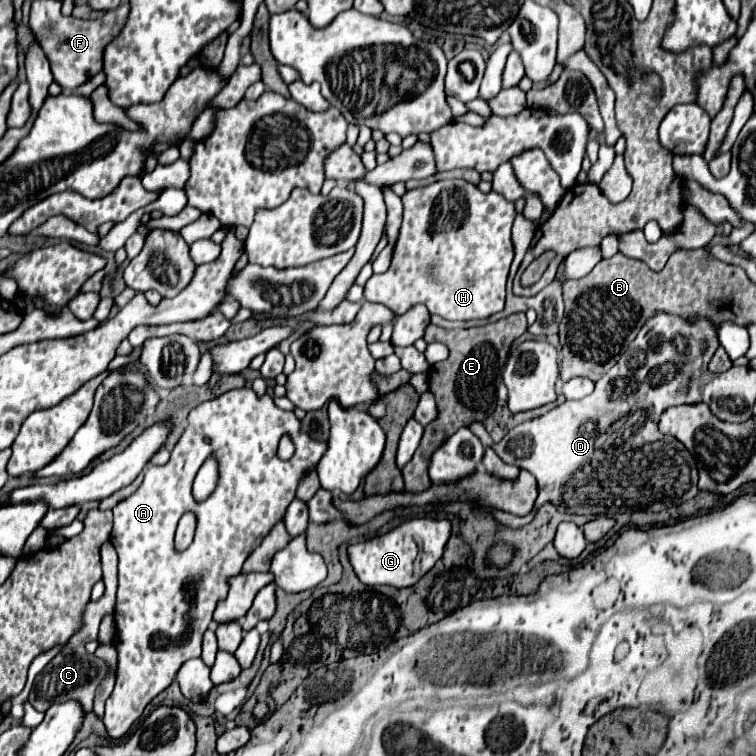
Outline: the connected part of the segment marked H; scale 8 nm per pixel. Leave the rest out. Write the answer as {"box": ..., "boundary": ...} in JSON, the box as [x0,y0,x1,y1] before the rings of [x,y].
{"box":[365,180,515,320],"boundary":[[[439,180],[435,184],[429,186],[421,186],[421,188],[413,188],[407,190],[403,196],[403,222],[401,222],[401,230],[399,230],[399,238],[395,242],[393,248],[393,260],[387,272],[383,274],[373,274],[367,284],[365,284],[365,300],[369,302],[379,302],[385,304],[389,310],[393,310],[397,316],[407,312],[407,308],[415,306],[415,304],[425,304],[427,310],[431,314],[439,314],[447,320],[473,320],[473,318],[487,318],[499,310],[503,310],[505,306],[505,282],[507,282],[507,274],[509,274],[509,264],[513,260],[513,244],[511,244],[511,224],[515,218],[515,206],[513,202],[507,202],[501,194],[489,192],[483,194],[475,184],[469,184],[465,180]]]}

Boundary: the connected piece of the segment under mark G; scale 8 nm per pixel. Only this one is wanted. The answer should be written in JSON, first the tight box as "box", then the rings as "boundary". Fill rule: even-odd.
{"box":[347,518,451,588],"boundary":[[[409,518],[397,524],[387,534],[351,544],[347,548],[349,564],[357,578],[367,586],[387,584],[395,588],[407,588],[419,582],[443,556],[443,548],[451,536],[451,522],[449,520],[435,520],[435,518]],[[419,560],[419,564],[415,564]]]}

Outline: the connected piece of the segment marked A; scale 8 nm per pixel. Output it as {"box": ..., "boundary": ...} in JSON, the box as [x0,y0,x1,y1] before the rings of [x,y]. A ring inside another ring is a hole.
{"box":[103,388,327,738],"boundary":[[[235,388],[235,390],[229,390],[213,400],[207,400],[207,402],[201,402],[199,406],[195,406],[189,416],[187,416],[187,428],[185,432],[181,434],[179,442],[175,444],[175,448],[171,450],[171,458],[167,464],[163,466],[153,466],[151,462],[147,464],[145,468],[145,478],[141,482],[141,486],[125,500],[121,500],[115,508],[113,508],[113,530],[111,530],[111,544],[115,546],[117,554],[119,554],[119,588],[117,588],[117,604],[115,604],[115,612],[113,612],[113,618],[115,618],[115,650],[117,650],[117,684],[111,692],[111,696],[107,698],[105,702],[105,716],[103,716],[103,722],[107,726],[107,732],[111,738],[121,738],[129,726],[143,714],[145,706],[159,694],[163,692],[175,678],[179,666],[183,662],[187,662],[189,658],[199,658],[201,656],[201,640],[203,640],[203,634],[209,626],[209,622],[213,620],[213,610],[217,606],[217,600],[225,598],[227,596],[227,578],[229,576],[235,576],[239,574],[243,562],[247,560],[247,556],[261,544],[263,536],[269,534],[269,530],[273,528],[275,522],[279,522],[281,518],[285,518],[285,512],[287,512],[287,506],[291,504],[291,500],[295,498],[295,490],[297,490],[297,484],[299,480],[303,478],[303,474],[311,468],[311,466],[317,466],[319,458],[323,456],[327,444],[325,442],[317,442],[313,440],[309,434],[301,434],[301,422],[295,418],[293,412],[285,412],[281,408],[277,408],[273,404],[273,396],[265,394],[265,396],[257,396],[255,390],[251,388]],[[287,434],[295,446],[295,454],[289,458],[289,460],[281,460],[277,456],[277,446],[279,446],[279,440],[281,436]],[[209,456],[215,456],[217,462],[219,462],[219,486],[215,486],[215,494],[211,494],[211,498],[203,500],[203,502],[197,502],[193,498],[193,492],[191,492],[191,486],[193,486],[193,480],[195,480],[195,474],[199,472],[201,464],[209,458]],[[185,512],[195,512],[197,514],[197,530],[195,530],[195,540],[191,542],[191,546],[185,550],[185,552],[177,552],[175,546],[173,546],[173,536],[175,536],[175,528],[177,528],[177,522],[179,518],[185,514]]]}

